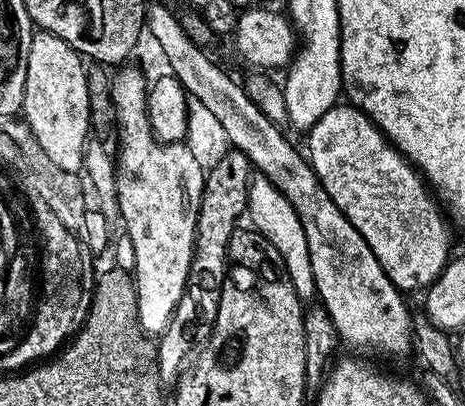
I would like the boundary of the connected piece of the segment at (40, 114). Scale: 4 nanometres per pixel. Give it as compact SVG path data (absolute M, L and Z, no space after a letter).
M37 29L30 40L30 60L26 60L26 88L22 118L28 121L27 129L32 132L52 130L56 143L47 147L52 163L58 168L76 172L84 165L84 150L90 139L88 129L92 126L92 102L88 99L88 74L84 71L85 59L66 40L50 32Z

